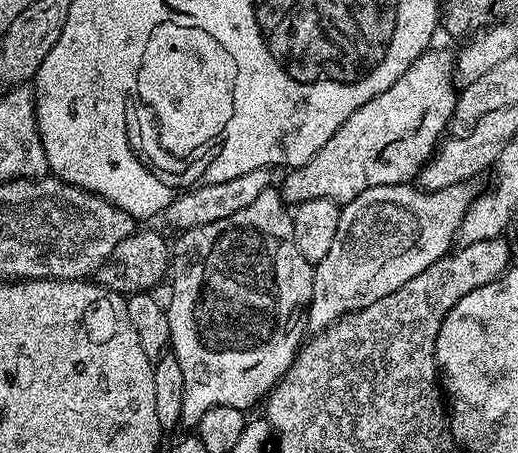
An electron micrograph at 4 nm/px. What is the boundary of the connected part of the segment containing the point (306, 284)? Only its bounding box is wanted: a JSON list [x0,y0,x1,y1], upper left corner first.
[166,189,313,428]

